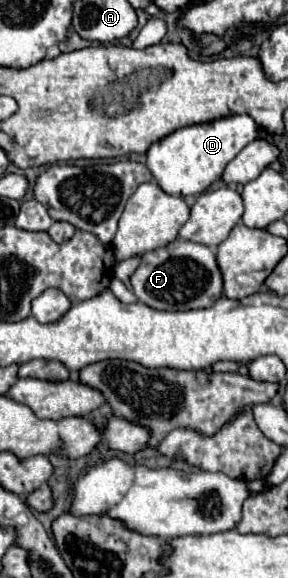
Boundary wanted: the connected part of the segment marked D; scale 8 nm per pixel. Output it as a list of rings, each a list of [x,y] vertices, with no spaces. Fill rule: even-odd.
[[[231,115],[203,125],[177,129],[149,147],[149,171],[169,195],[199,195],[217,181],[225,165],[251,141],[257,139],[257,123],[249,115]]]

